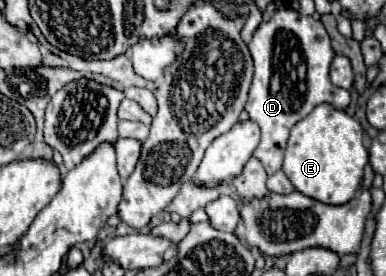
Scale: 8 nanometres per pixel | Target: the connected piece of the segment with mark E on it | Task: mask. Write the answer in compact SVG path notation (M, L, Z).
M317 105L291 129L283 173L299 193L327 205L345 205L361 187L367 163L369 153L363 145L361 123L331 105Z

